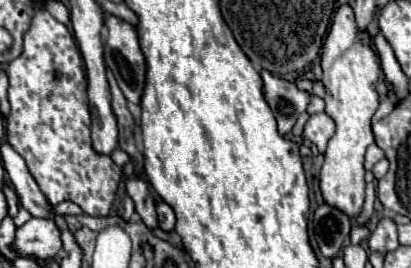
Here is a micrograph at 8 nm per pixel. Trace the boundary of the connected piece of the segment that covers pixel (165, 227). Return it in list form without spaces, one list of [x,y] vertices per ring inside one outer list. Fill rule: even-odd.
[[[155,195],[155,199],[157,199],[157,217],[159,217],[159,229],[161,231],[171,231],[173,227],[175,227],[175,215],[173,215],[173,209],[165,203],[165,201],[161,201],[157,195]]]

